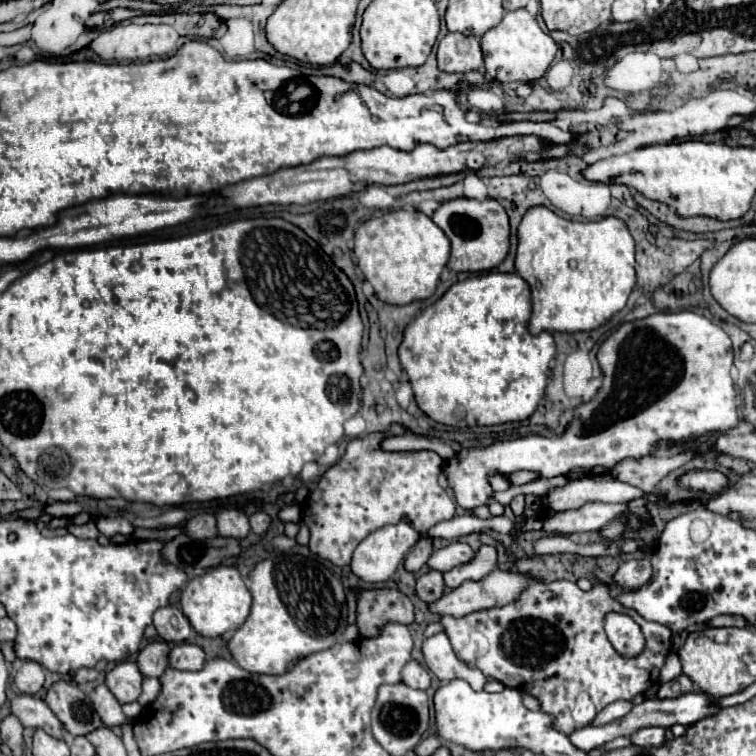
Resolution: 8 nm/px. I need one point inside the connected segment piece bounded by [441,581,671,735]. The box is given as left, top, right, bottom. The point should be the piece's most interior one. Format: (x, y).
(553, 629)

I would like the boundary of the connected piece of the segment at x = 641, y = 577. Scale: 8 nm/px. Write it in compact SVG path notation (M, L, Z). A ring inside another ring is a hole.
M641 557L641 561L639 559L625 561L613 575L613 581L625 591L635 591L641 585L645 585L649 579L651 579L651 563L647 557Z

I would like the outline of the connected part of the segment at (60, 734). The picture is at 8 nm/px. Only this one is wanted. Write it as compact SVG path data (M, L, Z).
M15 695L11 699L11 713L19 717L23 727L43 729L49 735L55 735L55 739L65 739L63 723L59 723L57 715L43 703L43 699L35 699L29 695Z

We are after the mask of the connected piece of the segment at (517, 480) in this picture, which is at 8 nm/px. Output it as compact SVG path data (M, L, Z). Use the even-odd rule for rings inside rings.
M517 471L513 475L509 475L507 479L511 481L511 485L525 485L529 481L535 481L539 477L539 473L531 473L531 471Z

